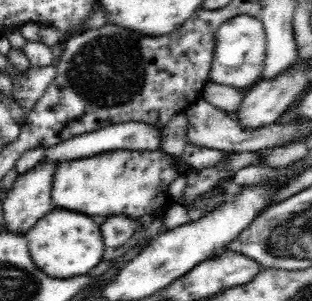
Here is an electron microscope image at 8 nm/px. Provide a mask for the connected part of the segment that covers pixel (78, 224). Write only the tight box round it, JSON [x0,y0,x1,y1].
[26,207,105,279]

